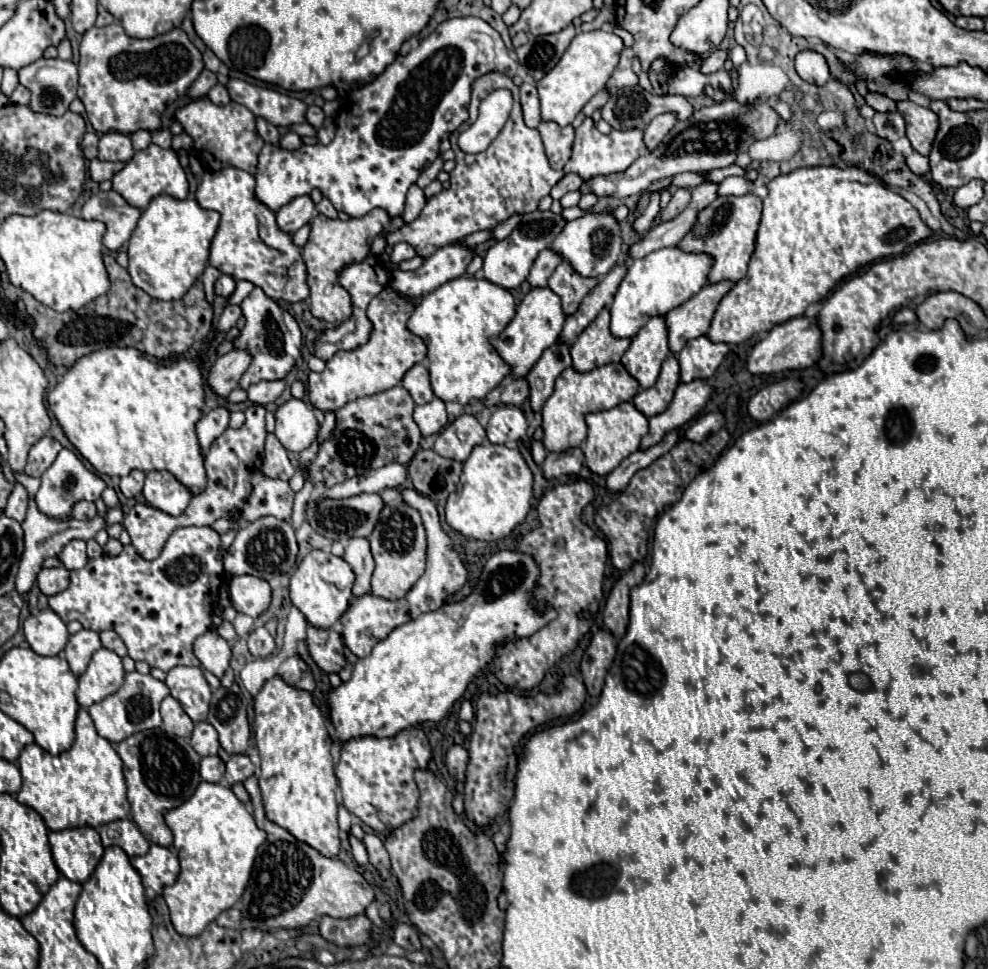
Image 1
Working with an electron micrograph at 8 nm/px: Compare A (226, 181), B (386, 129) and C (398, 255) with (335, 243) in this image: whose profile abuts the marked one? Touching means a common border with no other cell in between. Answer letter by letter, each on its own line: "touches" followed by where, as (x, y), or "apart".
A: touches (306, 274)
B: touches (371, 210)
C: apart

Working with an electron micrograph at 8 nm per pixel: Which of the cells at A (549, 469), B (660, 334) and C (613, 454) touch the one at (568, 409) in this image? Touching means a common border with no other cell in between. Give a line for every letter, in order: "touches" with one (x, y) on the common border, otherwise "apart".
A: touches (566, 448)
B: touches (631, 374)
C: touches (599, 410)

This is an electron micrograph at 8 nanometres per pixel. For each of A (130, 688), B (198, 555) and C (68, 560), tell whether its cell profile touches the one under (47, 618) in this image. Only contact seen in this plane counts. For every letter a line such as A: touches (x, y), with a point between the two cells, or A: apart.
A: apart
B: touches (58, 615)
C: apart

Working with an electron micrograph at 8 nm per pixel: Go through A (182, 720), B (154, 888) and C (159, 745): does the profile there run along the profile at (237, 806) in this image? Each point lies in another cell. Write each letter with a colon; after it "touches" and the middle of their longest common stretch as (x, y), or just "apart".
A: apart
B: touches (179, 869)
C: touches (174, 808)

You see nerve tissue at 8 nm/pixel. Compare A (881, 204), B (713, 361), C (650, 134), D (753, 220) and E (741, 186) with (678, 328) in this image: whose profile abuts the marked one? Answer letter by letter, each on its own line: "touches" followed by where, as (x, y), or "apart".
A: touches (717, 306)
B: touches (690, 340)
C: apart
D: touches (722, 280)
E: apart

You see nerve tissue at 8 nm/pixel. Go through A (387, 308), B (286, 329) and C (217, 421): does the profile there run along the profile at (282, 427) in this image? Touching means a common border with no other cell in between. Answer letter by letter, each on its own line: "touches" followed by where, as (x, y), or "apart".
A: touches (309, 403)
B: apart
C: apart

